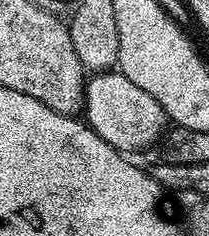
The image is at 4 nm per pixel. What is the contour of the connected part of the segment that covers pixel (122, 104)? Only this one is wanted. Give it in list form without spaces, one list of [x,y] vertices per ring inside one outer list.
[[[120,71],[95,73],[88,78],[85,87],[83,117],[88,125],[90,125],[104,141],[111,143],[111,147],[115,147],[117,152],[126,155],[137,155],[133,153],[141,153],[144,149],[151,148],[156,141],[158,144],[167,129],[167,118],[163,107],[159,107],[159,103],[155,103],[155,99],[151,99],[151,95],[147,95],[147,91],[142,91],[141,88],[135,87],[135,83],[131,83],[131,79],[124,77]]]

